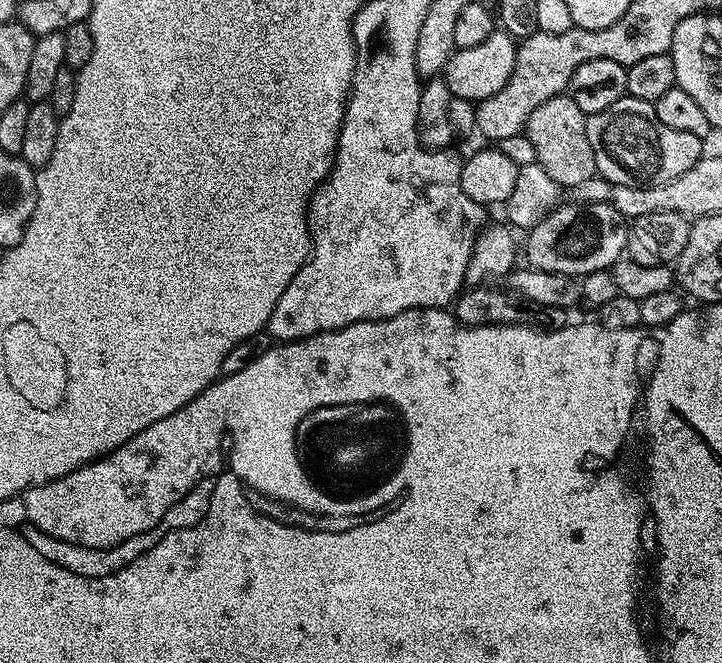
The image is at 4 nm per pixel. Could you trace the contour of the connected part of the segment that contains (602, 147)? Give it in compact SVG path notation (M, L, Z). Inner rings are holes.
M627 94L614 102L614 106L588 116L586 138L590 138L590 150L594 150L597 173L613 186L653 188L674 182L674 178L686 174L706 152L701 137L658 122L656 109L649 101Z

